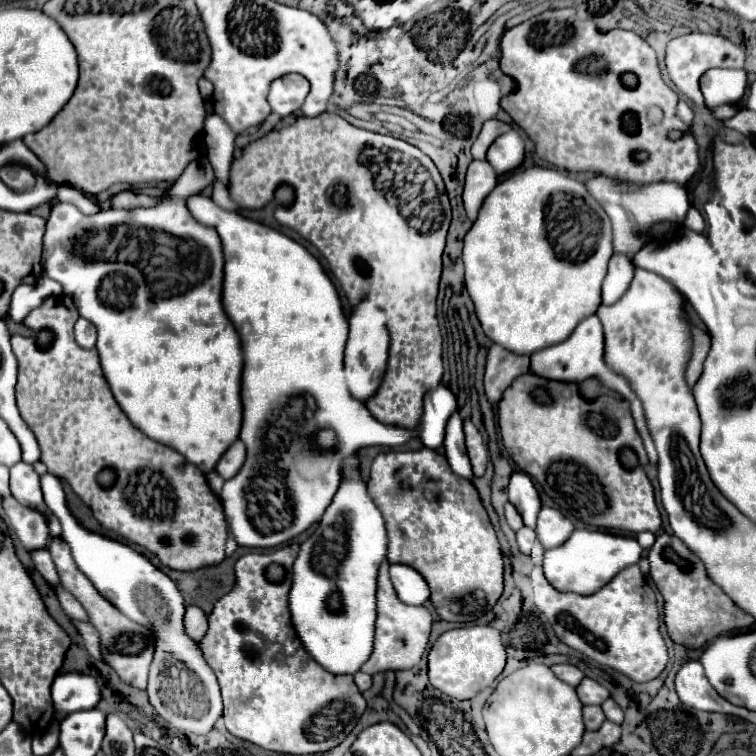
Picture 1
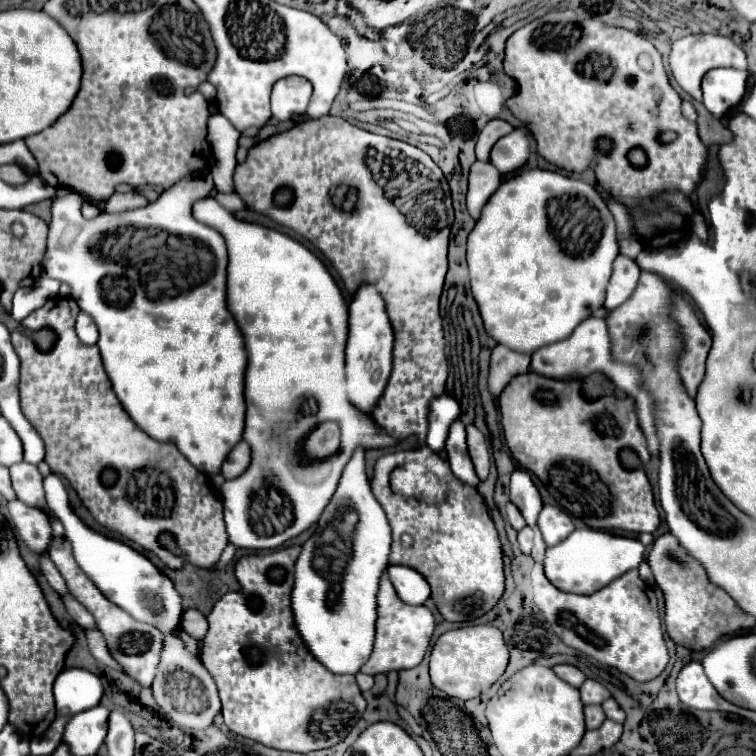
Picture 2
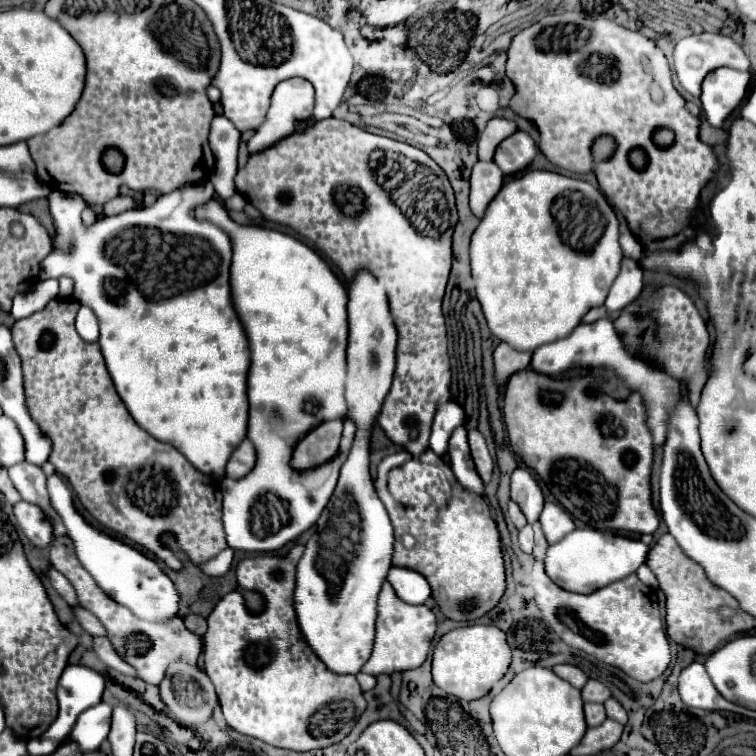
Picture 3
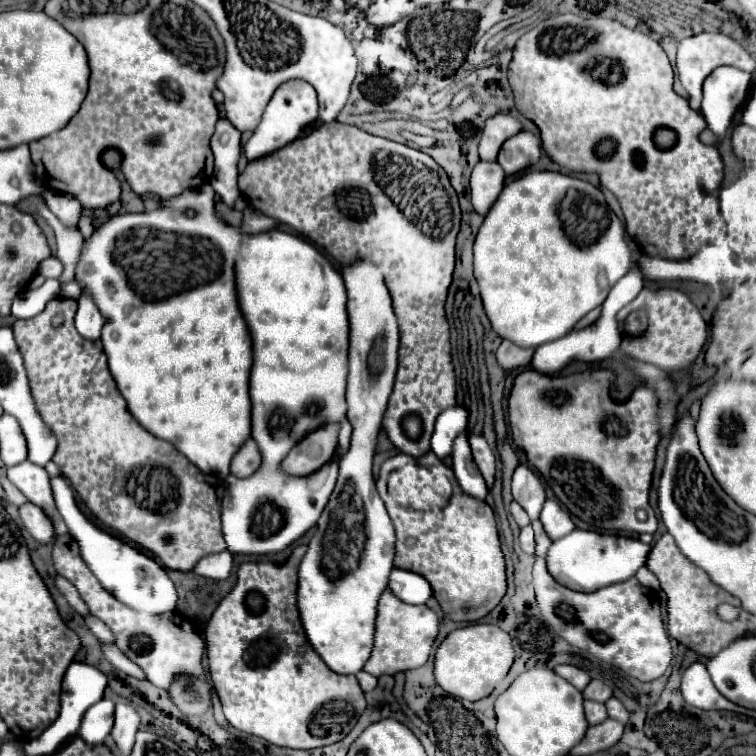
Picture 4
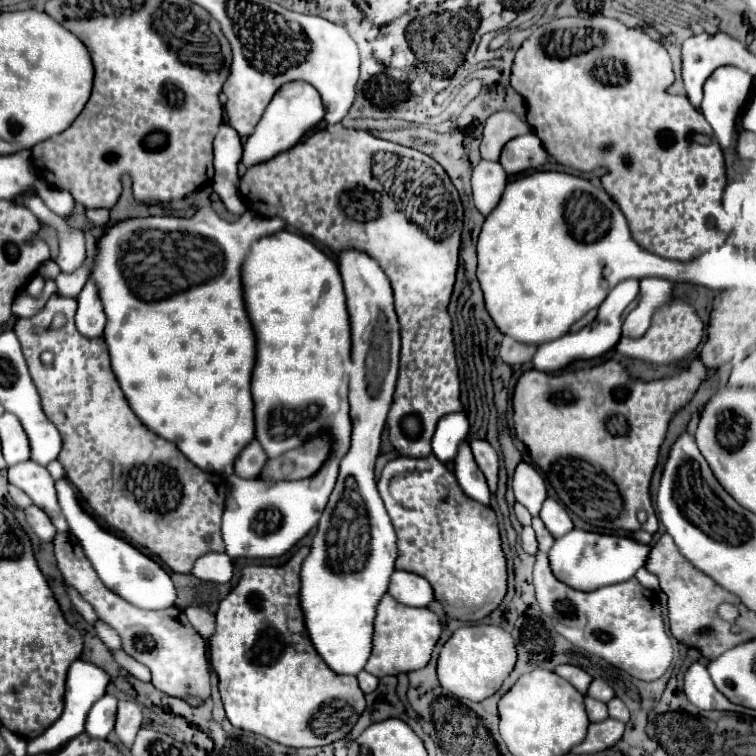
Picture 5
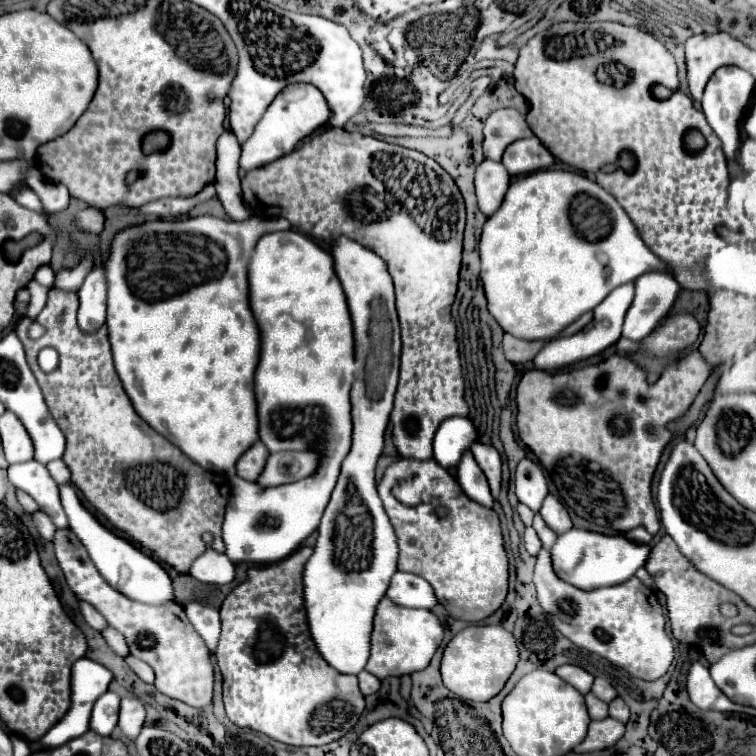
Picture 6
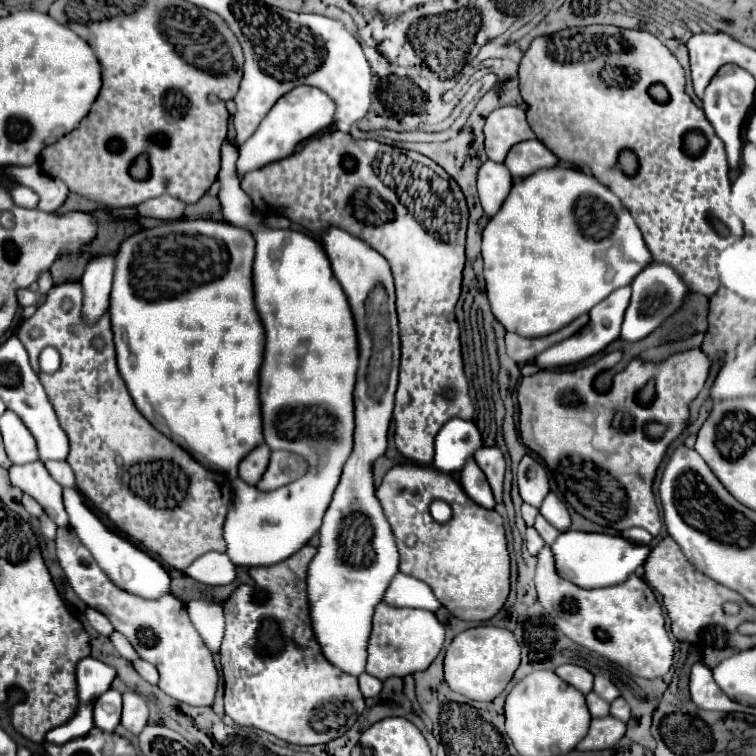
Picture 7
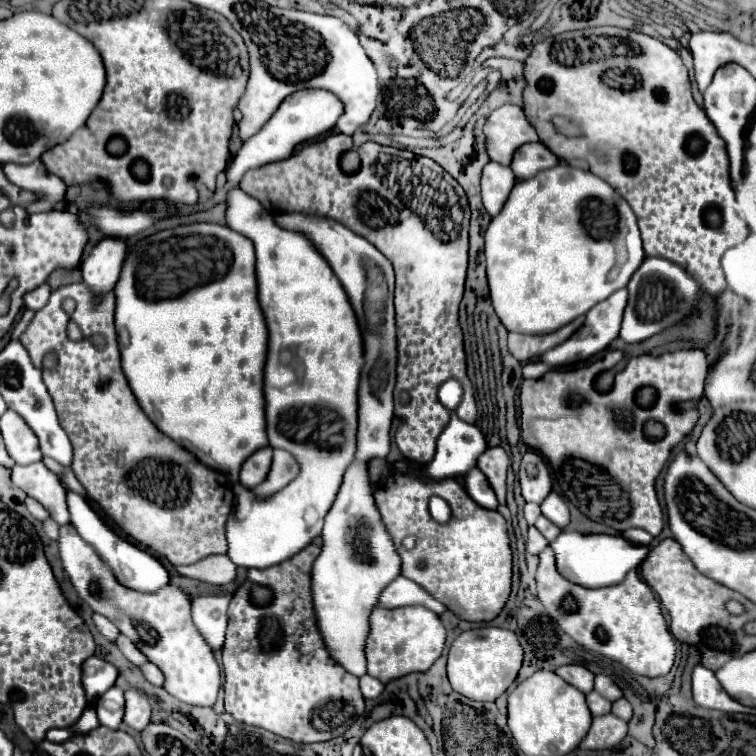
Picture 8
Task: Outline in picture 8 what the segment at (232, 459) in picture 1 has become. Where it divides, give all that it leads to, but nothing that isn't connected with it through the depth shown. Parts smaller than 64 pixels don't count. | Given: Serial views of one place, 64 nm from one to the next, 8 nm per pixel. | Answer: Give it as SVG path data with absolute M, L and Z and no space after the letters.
M264 446L260 450L256 450L244 464L240 470L240 482L248 488L254 488L256 484L260 484L264 480L264 476L268 474L272 462L272 448Z

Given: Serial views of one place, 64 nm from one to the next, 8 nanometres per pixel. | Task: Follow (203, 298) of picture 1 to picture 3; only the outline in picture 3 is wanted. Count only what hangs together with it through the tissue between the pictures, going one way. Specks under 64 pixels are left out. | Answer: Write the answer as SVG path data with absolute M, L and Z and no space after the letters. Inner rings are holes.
M210 180L200 184L186 184L174 192L162 194L148 208L104 216L86 226L80 218L84 200L78 194L64 194L54 190L48 200L56 234L52 240L52 252L42 260L40 266L46 278L68 276L74 282L74 298L82 306L92 308L96 314L100 322L98 344L104 354L106 368L114 380L118 396L134 416L136 424L156 440L172 442L172 446L176 446L202 474L224 476L228 456L246 438L246 372L250 366L250 350L230 300L230 238L218 226L192 216L192 210L198 204L208 202L212 196L214 186ZM118 242L158 246L158 258L166 258L166 288L158 288L156 280L156 294L144 294L136 284L136 274L132 276L130 270L124 268L124 262L112 262L112 256L132 258L130 250L120 248Z

